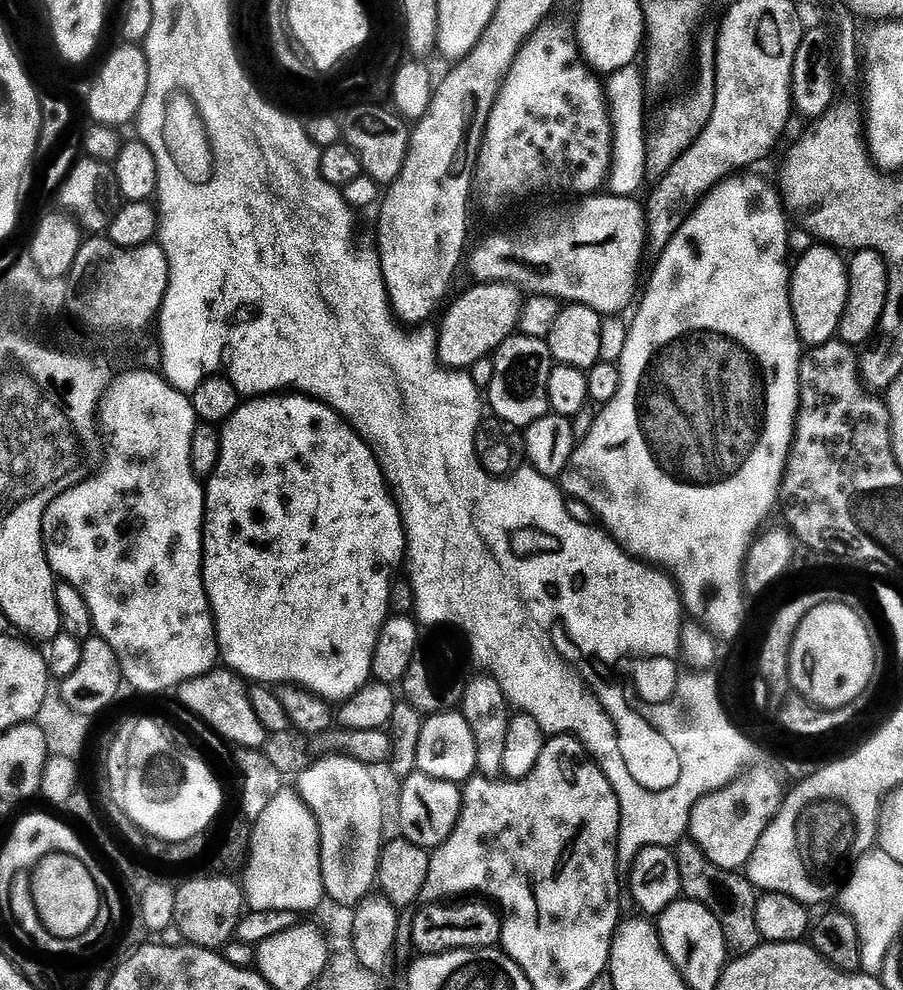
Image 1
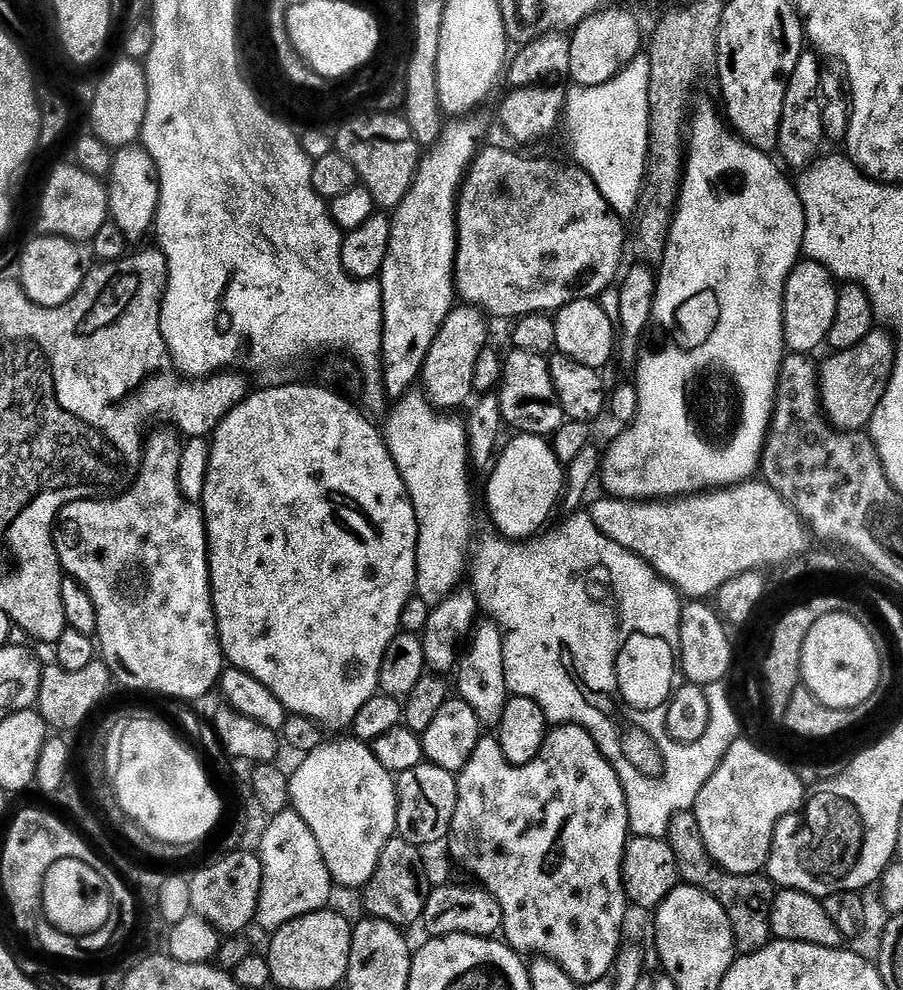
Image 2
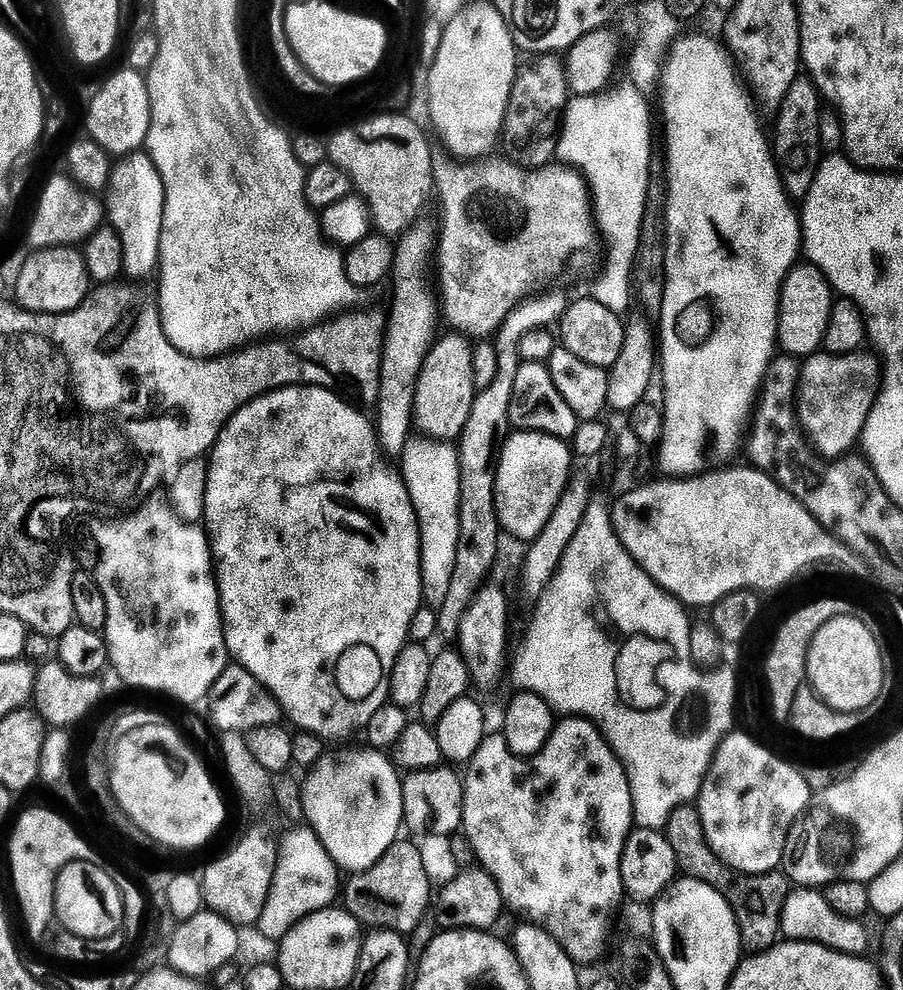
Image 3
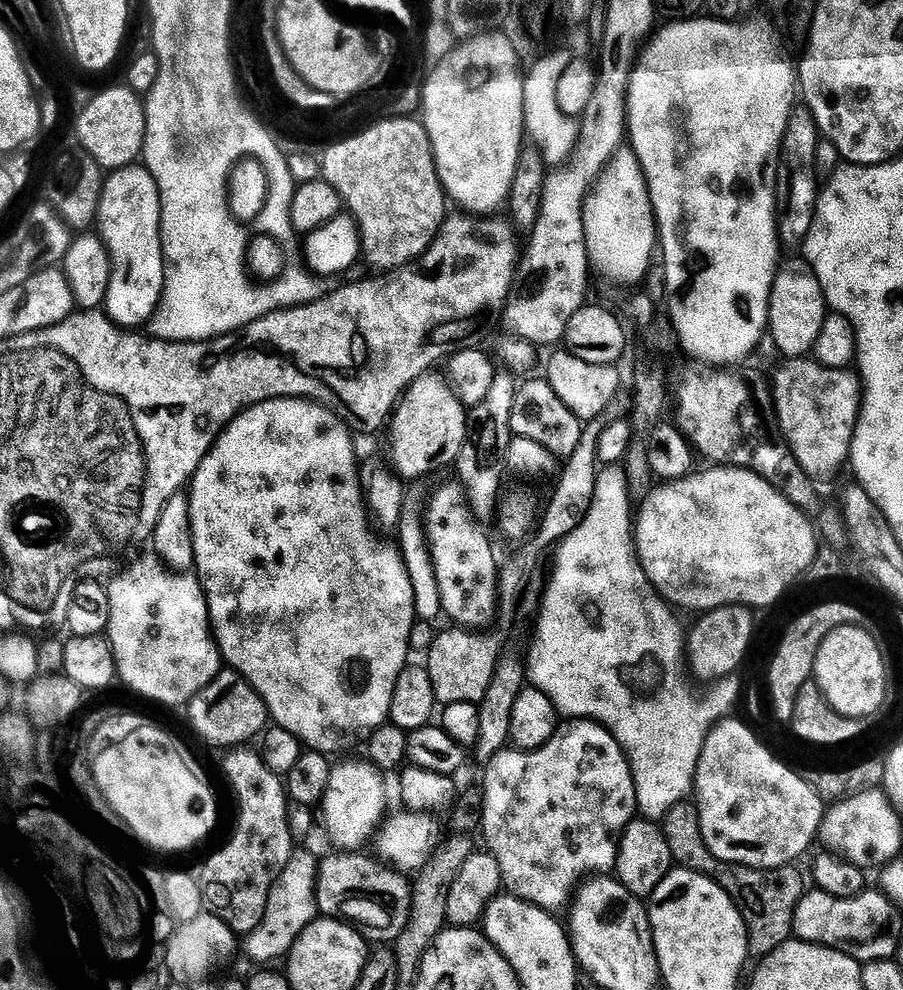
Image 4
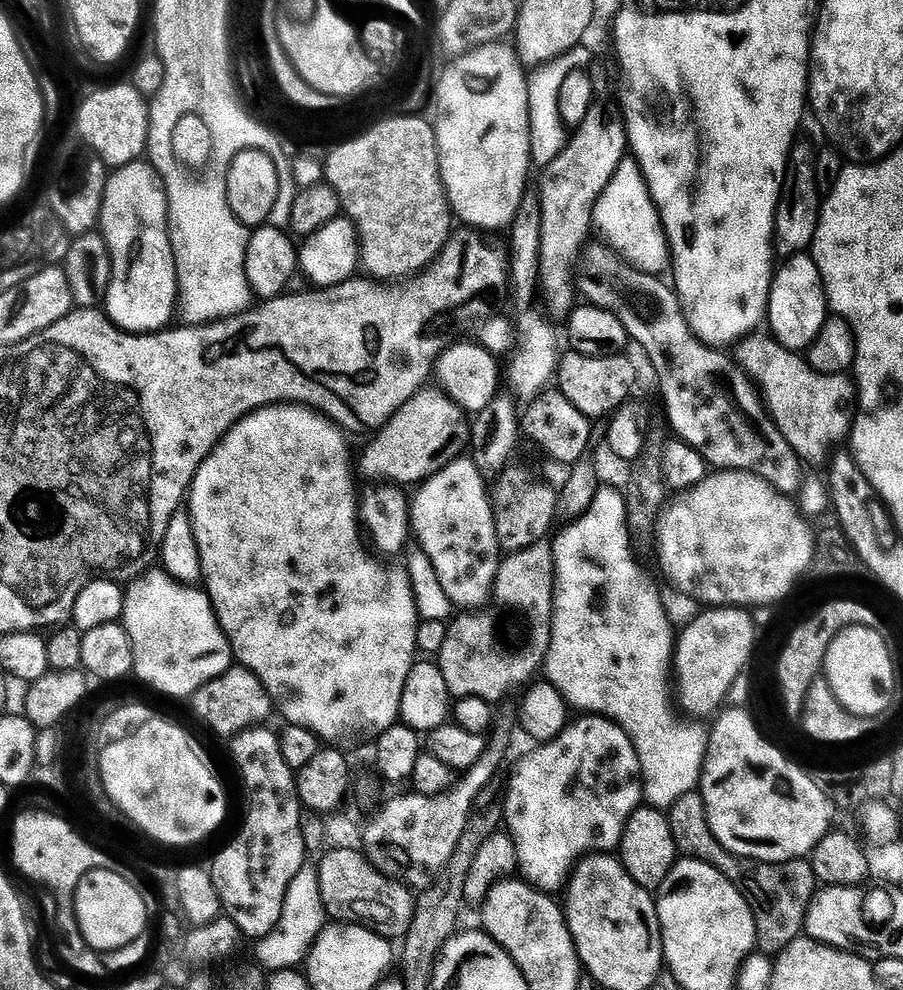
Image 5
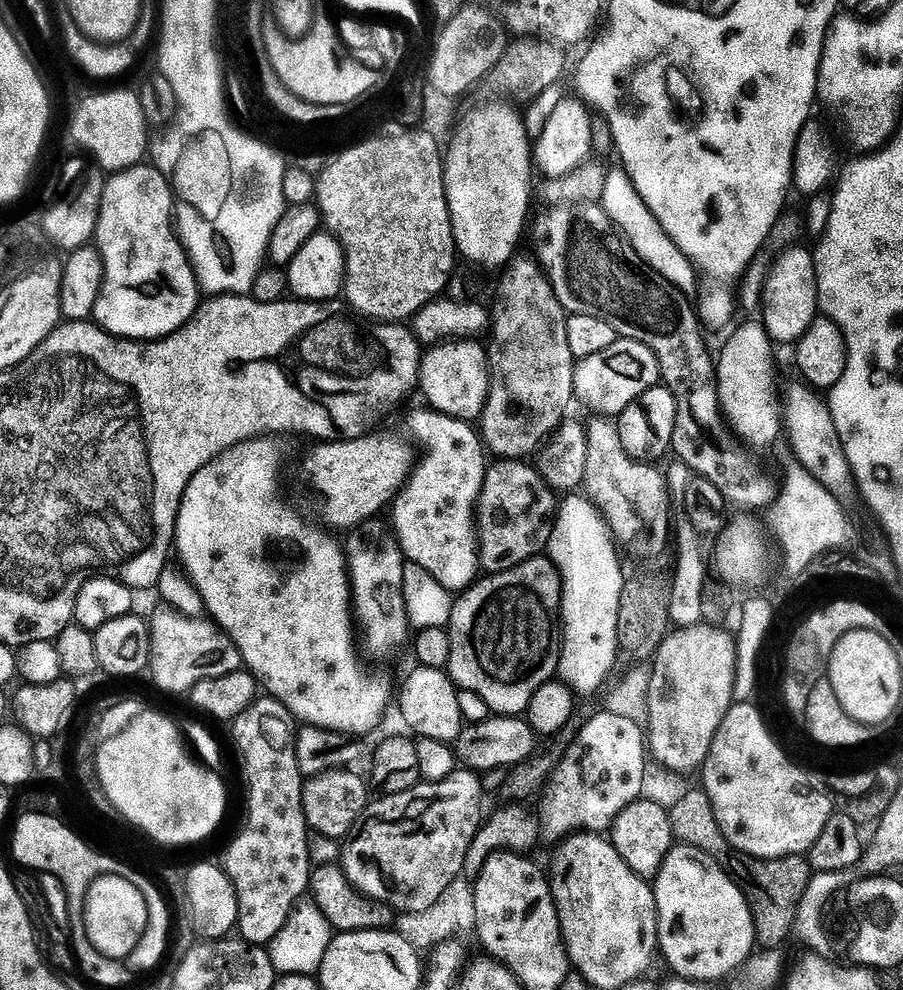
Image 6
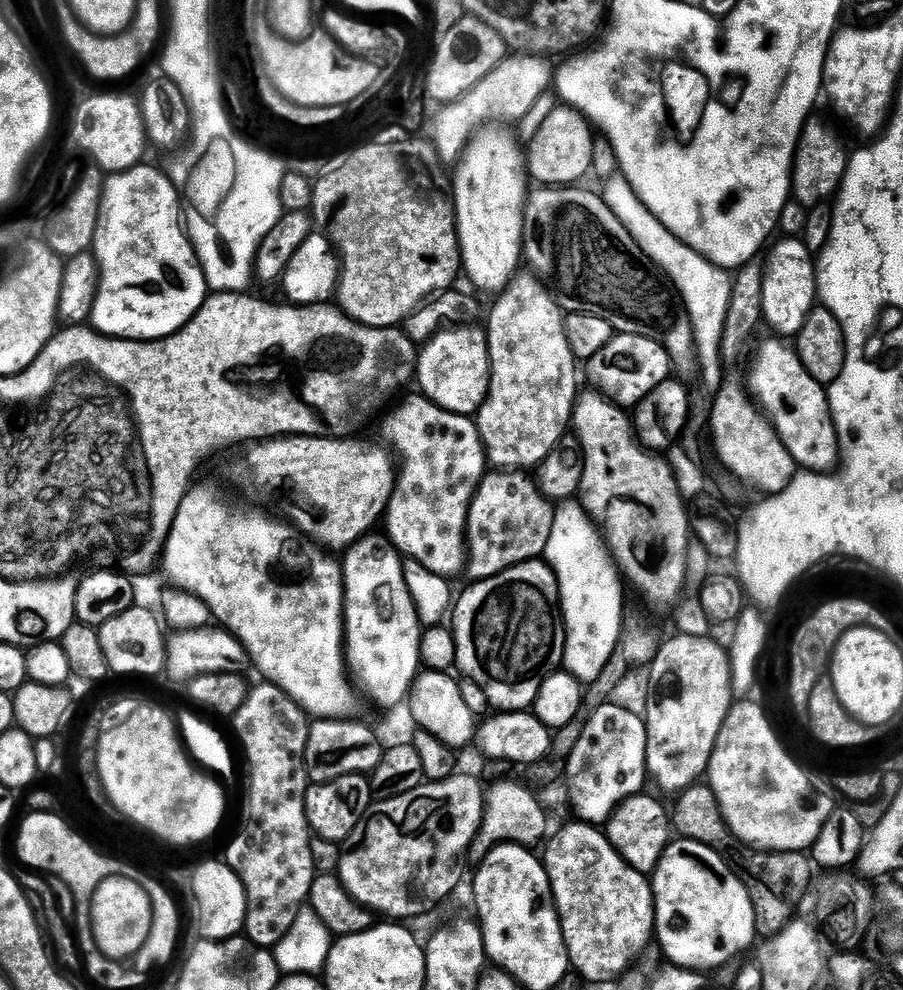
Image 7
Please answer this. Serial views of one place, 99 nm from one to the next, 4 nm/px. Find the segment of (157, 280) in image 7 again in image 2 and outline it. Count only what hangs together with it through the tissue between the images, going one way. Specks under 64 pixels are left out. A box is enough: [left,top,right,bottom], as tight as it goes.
[106,146,160,242]

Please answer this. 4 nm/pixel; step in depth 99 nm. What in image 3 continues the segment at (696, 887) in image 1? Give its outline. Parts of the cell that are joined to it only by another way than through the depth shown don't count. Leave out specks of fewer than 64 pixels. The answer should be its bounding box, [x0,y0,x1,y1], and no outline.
[662,803,794,953]

